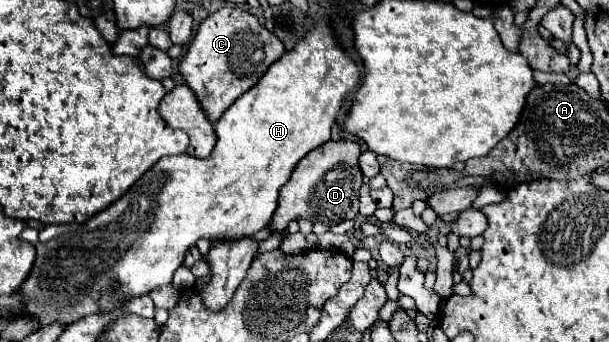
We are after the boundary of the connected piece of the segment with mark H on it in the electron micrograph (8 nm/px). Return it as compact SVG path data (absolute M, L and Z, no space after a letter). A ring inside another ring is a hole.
M323 17L319 19L311 29L309 33L299 41L295 43L295 47L291 51L287 51L281 59L277 59L269 69L267 73L259 79L257 87L249 89L243 97L239 97L223 115L221 119L215 123L215 133L217 133L217 145L215 149L211 151L209 157L205 159L199 159L199 157L191 157L187 153L181 153L181 155L175 155L175 157L163 157L161 161L157 161L153 165L153 169L149 169L121 199L117 199L117 203L113 203L113 207L107 207L107 211L91 217L83 229L79 233L65 233L65 235L59 235L47 243L37 243L37 261L31 269L31 275L29 279L23 283L21 287L21 293L23 293L23 301L29 303L29 313L33 313L35 317L41 319L41 325L47 325L47 323L53 323L53 321L61 321L61 323L75 323L91 313L101 313L101 311L109 311L113 309L123 297L137 297L137 295L147 295L151 293L153 289L157 287L163 287L163 285L169 285L173 281L173 273L175 269L183 263L185 259L185 251L197 243L199 237L207 237L207 239L239 239L243 235L251 237L255 235L257 231L261 231L273 217L275 209L277 209L277 199L279 199L279 189L283 187L283 183L287 183L287 179L291 177L291 171L295 169L295 165L299 163L299 159L303 159L309 151L313 151L315 147L323 145L325 141L331 139L331 127L335 125L335 117L343 105L343 99L351 93L351 89L359 83L359 77L361 77L361 71L357 67L357 63L345 53L345 49L339 45L339 41L335 39L335 31L331 27L331 21L329 17ZM111 281L119 281L121 283L121 297L109 297L105 295L109 291L109 285Z

